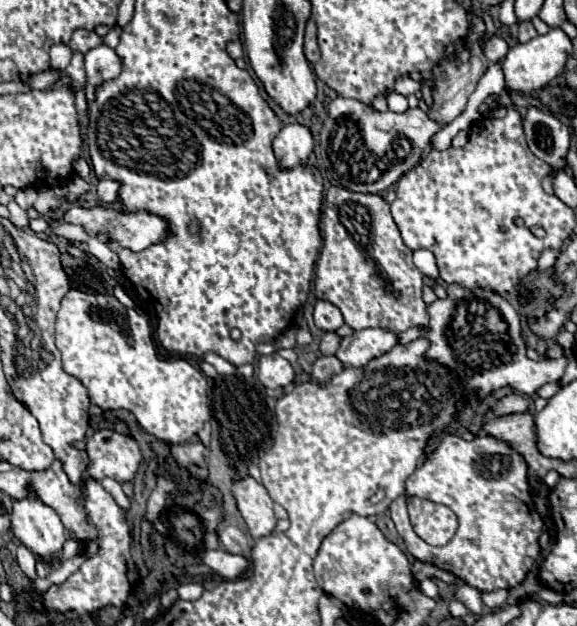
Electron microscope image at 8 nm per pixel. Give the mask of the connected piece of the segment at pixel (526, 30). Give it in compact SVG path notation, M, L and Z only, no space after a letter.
M523 20L523 22L519 22L519 34L517 34L519 42L527 42L529 38L535 38L535 36L537 36L537 32L535 32L531 20Z

